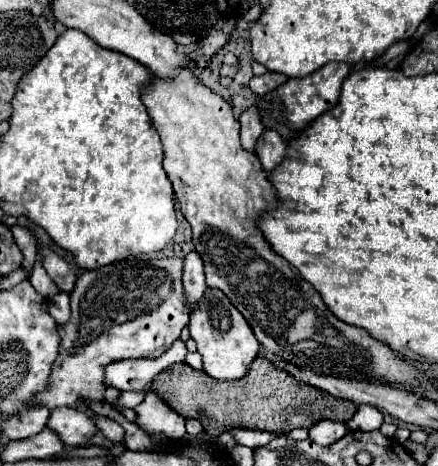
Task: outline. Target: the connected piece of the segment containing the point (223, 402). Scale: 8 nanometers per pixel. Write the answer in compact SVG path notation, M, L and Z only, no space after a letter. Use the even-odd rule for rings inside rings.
M257 357L249 373L239 381L215 381L205 371L191 369L187 363L169 367L159 383L153 383L153 391L169 403L185 419L199 419L205 433L219 437L229 427L245 427L285 435L297 427L311 427L321 419L347 423L355 413L355 403L347 399L335 399L325 391L319 391L307 383L295 381L283 369L275 367L273 361Z

